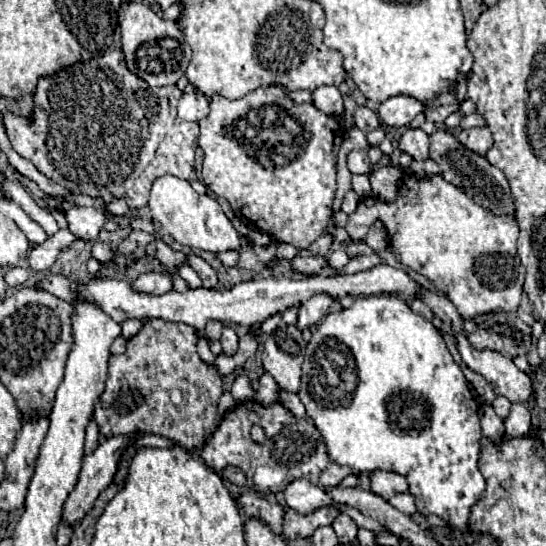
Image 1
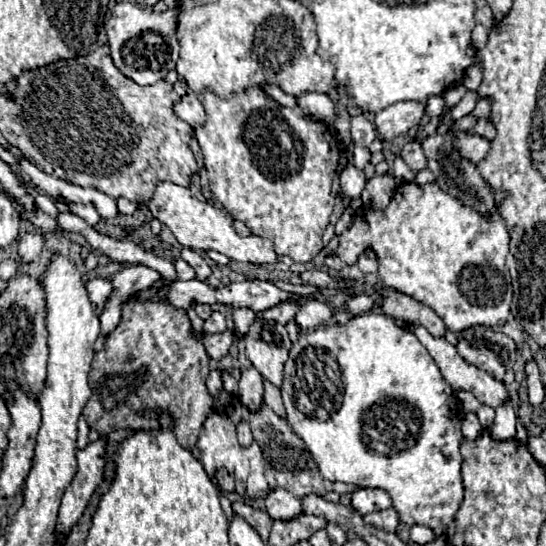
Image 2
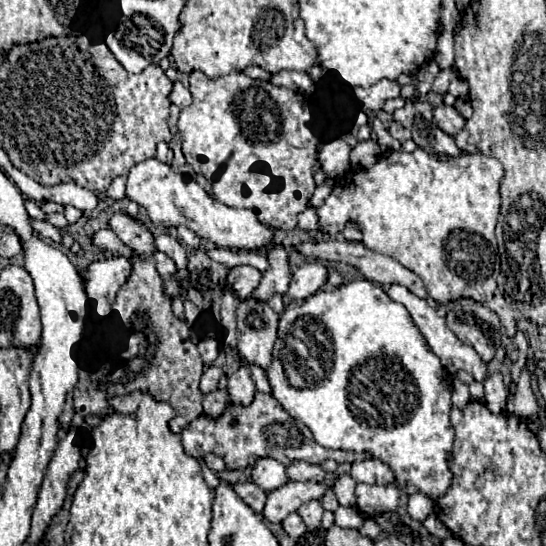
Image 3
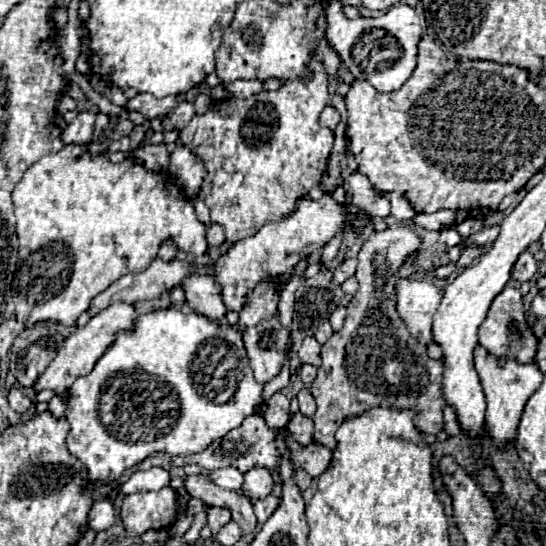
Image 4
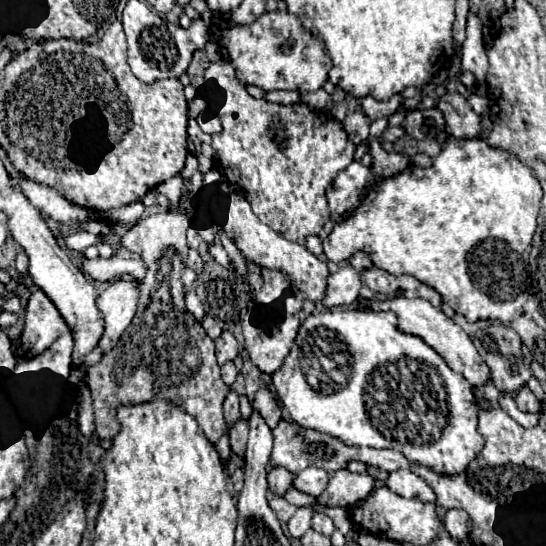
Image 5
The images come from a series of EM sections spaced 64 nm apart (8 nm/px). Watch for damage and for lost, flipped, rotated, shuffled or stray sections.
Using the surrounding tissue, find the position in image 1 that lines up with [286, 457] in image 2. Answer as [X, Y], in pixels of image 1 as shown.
[302, 447]

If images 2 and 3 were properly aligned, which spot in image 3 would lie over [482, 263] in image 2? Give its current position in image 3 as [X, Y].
[470, 234]

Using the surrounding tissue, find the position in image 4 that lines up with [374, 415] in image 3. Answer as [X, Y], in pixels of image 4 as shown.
[149, 428]

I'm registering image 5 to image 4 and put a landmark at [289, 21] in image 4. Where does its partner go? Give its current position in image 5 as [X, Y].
[242, 32]

